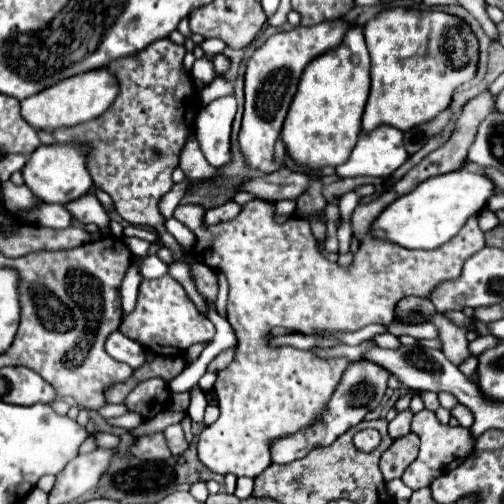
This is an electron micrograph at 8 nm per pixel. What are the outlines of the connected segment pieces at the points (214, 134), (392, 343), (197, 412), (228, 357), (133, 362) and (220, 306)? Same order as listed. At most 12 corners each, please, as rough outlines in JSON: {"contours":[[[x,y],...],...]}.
{"contours":[[[235,98],[207,104],[195,120],[199,148],[215,168],[231,156]],[[393,334],[375,336],[377,346],[401,348],[399,338]],[[193,386],[189,418],[203,424],[207,406],[205,394],[199,386]],[[235,348],[223,350],[211,360],[207,372],[221,372],[234,359]],[[119,330],[107,338],[111,358],[139,368],[145,350]],[[219,276],[217,312],[225,316],[227,280]]]}

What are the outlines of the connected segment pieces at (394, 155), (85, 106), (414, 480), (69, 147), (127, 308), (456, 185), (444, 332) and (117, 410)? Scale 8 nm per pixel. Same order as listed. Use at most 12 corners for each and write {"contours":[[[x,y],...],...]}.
{"contours":[[[393,126],[361,132],[347,176],[391,176],[409,154]],[[109,68],[83,72],[21,102],[33,128],[101,116],[119,84]],[[431,410],[413,416],[421,450],[403,472],[411,488],[471,456],[469,428],[443,426]],[[89,144],[39,146],[23,168],[43,202],[67,204],[93,186]],[[133,259],[120,287],[123,315],[134,310],[141,281]],[[433,176],[389,204],[369,232],[439,248],[493,194],[487,176]],[[443,314],[429,318],[439,328],[443,354],[453,364],[471,356],[465,330]],[[105,404],[97,410],[103,418],[127,412],[123,404]]]}

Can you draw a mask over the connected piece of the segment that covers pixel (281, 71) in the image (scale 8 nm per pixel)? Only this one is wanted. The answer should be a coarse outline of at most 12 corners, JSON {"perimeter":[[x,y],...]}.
{"perimeter":[[351,26],[273,34],[245,70],[241,152],[277,172],[273,146],[313,58]]}

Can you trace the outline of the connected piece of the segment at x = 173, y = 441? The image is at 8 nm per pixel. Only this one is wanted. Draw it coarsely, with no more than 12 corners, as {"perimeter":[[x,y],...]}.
{"perimeter":[[167,428],[167,444],[173,456],[187,450],[183,428]]}

